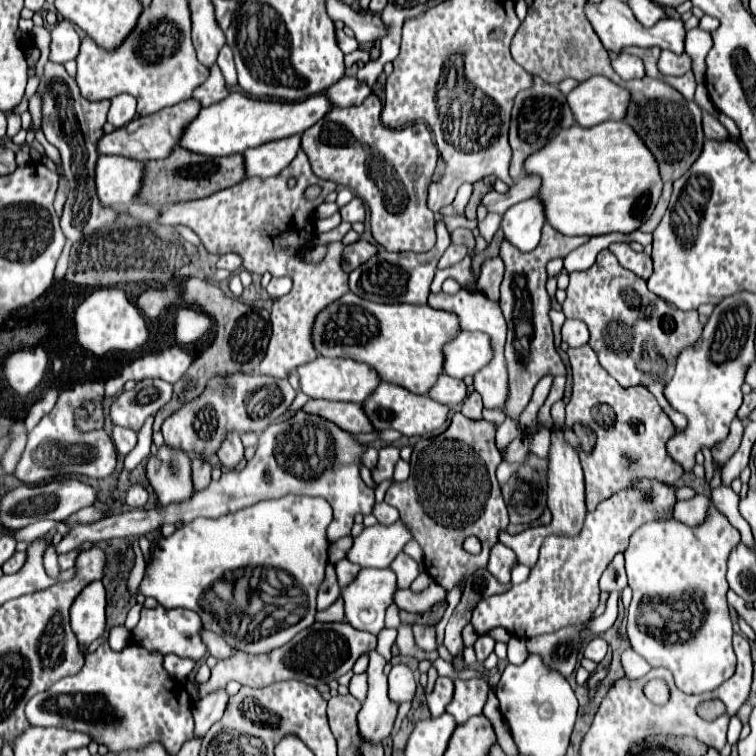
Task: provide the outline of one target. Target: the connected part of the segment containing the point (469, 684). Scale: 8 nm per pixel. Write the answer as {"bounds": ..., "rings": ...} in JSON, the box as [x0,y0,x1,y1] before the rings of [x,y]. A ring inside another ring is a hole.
{"bounds":[447,679,489,725],"rings":[[[469,679],[469,681],[455,681],[455,695],[447,705],[447,713],[451,713],[457,725],[465,723],[469,717],[481,715],[483,705],[487,701],[489,685],[483,679]]]}

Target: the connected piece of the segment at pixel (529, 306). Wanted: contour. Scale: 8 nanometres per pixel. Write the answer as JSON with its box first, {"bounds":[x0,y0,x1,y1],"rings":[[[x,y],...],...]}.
{"bounds":[499,225,589,421],"rings":[[[545,225],[541,243],[529,253],[521,253],[517,247],[509,245],[509,241],[501,243],[501,257],[505,261],[505,279],[501,283],[499,305],[509,325],[507,343],[505,343],[505,361],[509,371],[509,397],[503,411],[509,419],[515,419],[515,421],[519,419],[519,415],[531,401],[531,393],[541,377],[565,375],[565,365],[559,353],[555,351],[553,329],[547,315],[551,309],[551,299],[545,291],[545,281],[547,281],[545,265],[555,257],[565,257],[569,251],[573,251],[575,247],[587,241],[589,237],[567,237],[557,233],[551,225]]]}

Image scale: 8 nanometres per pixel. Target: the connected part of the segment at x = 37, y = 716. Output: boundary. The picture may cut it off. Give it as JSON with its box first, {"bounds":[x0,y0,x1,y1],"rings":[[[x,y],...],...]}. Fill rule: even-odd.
{"bounds":[25,643,193,755],"rings":[[[101,643],[95,653],[85,657],[83,669],[73,675],[57,681],[47,691],[37,693],[25,707],[25,717],[29,725],[39,727],[65,727],[71,731],[83,731],[93,737],[99,745],[107,745],[109,751],[119,753],[125,749],[139,749],[151,741],[159,741],[165,749],[175,755],[185,741],[193,737],[193,715],[191,715],[191,697],[185,687],[173,681],[163,669],[163,655],[149,653],[137,643],[129,643],[121,653],[115,653],[109,643]]]}

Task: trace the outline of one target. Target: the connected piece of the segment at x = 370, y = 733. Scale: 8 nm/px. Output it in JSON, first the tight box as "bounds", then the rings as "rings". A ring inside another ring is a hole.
{"bounds":[357,651,399,743],"rings":[[[371,651],[369,657],[369,693],[363,703],[363,709],[359,711],[357,721],[361,735],[371,743],[379,743],[391,733],[399,703],[393,703],[387,695],[387,675],[383,671],[385,659],[377,651]]]}

